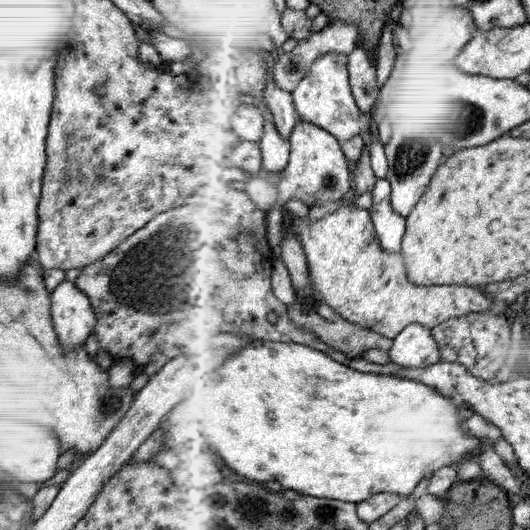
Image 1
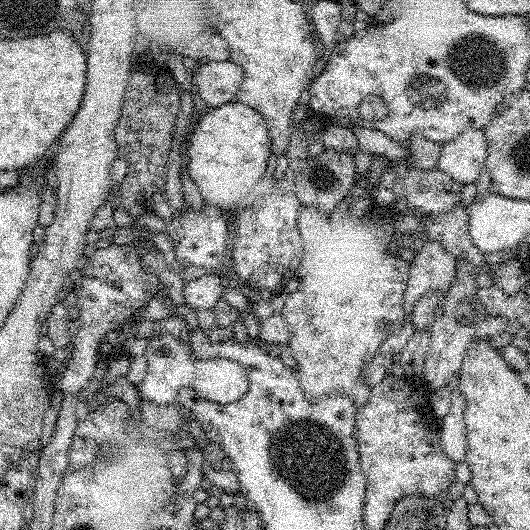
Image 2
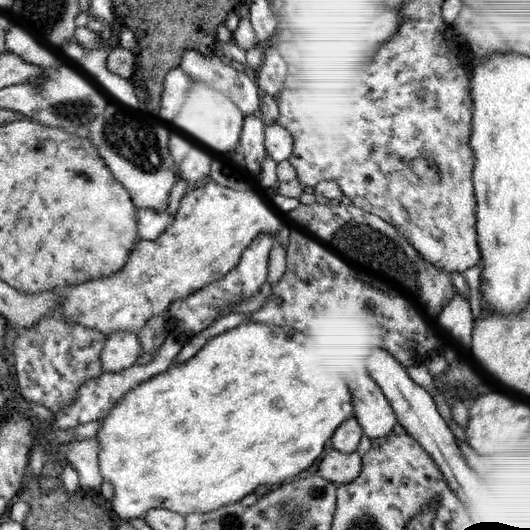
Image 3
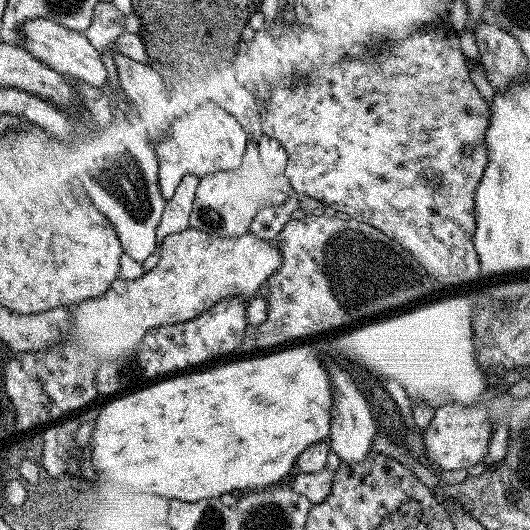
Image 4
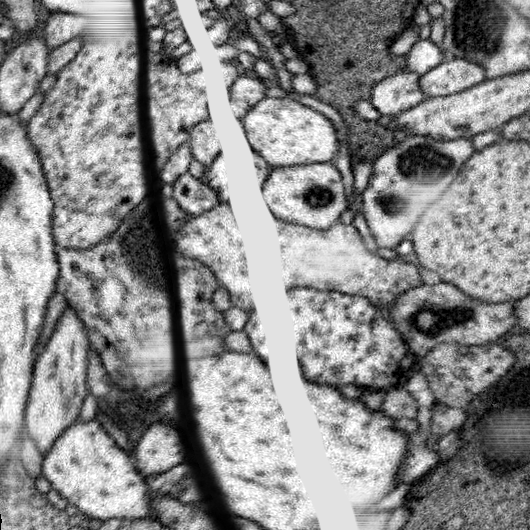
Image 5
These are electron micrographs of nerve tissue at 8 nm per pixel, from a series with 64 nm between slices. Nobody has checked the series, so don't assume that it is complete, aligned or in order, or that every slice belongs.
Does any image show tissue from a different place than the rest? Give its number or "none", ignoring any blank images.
2

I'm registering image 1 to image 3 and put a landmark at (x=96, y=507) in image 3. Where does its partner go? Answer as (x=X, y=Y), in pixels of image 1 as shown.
(x=441, y=483)

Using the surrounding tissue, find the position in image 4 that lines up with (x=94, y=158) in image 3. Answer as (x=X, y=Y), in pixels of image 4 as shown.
(x=83, y=191)

